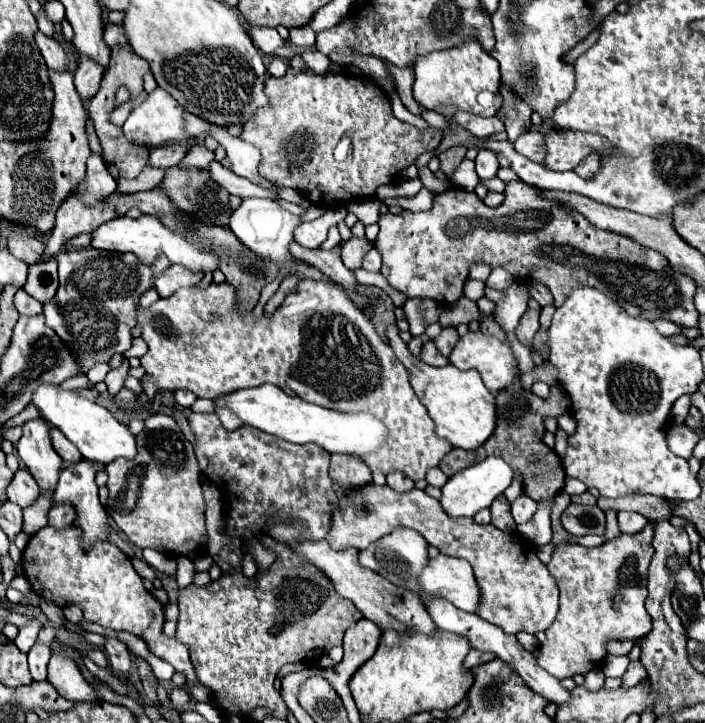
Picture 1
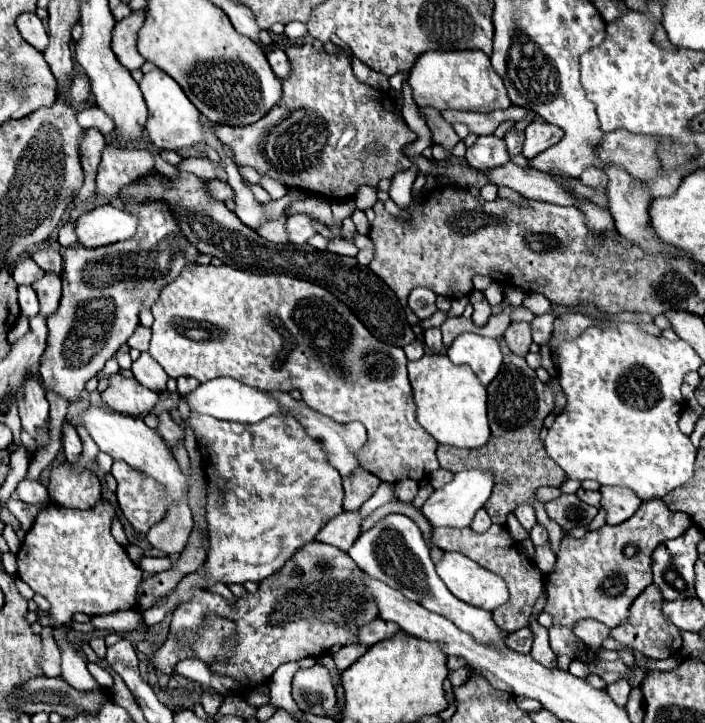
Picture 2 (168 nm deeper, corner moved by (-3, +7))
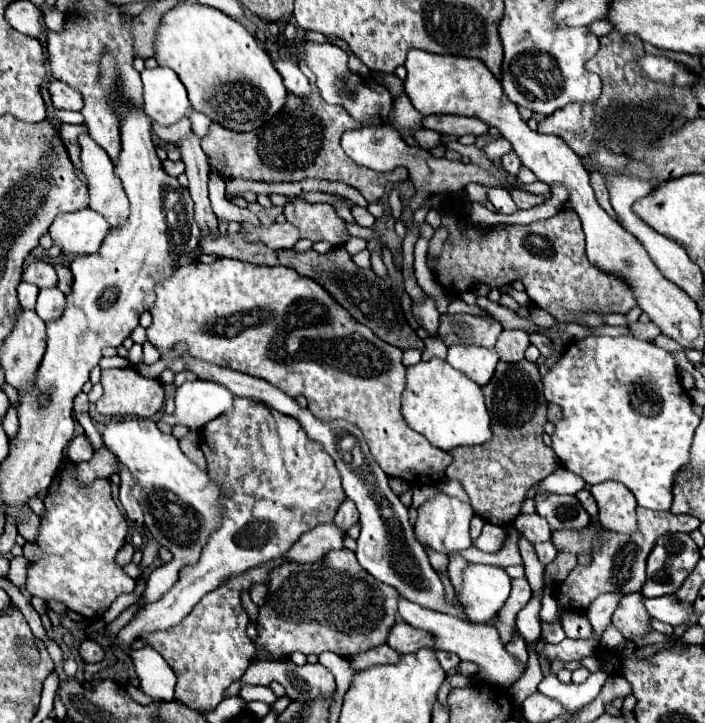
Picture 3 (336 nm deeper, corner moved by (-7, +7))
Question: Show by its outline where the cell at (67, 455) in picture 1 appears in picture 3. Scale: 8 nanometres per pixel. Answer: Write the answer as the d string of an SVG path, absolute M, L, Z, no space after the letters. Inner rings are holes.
M76 436L70 442L66 454L74 464L80 464L80 462L88 462L94 456L94 448L92 448L92 444L90 444L90 440L86 436Z

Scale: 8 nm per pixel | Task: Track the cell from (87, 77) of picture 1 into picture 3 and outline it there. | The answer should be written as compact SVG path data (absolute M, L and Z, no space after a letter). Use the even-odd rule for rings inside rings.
M48 80L48 92L52 98L54 108L64 108L64 110L82 110L82 96L68 84L60 80Z

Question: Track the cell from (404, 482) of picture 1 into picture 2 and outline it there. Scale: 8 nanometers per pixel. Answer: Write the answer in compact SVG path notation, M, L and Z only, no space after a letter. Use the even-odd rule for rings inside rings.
M404 478L404 480L396 482L394 486L396 486L396 496L400 500L404 500L404 502L412 500L416 496L416 492L418 492L418 482L412 480L412 478Z

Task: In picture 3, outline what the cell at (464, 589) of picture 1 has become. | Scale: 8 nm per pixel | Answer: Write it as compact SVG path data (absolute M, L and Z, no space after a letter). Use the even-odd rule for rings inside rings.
M468 564L460 602L472 622L488 622L504 606L510 594L510 576L504 568L488 564Z

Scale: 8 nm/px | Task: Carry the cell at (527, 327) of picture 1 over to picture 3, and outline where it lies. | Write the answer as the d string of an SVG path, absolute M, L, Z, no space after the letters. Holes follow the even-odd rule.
M504 330L498 336L496 352L502 362L520 362L524 358L524 350L528 348L530 340L524 330Z

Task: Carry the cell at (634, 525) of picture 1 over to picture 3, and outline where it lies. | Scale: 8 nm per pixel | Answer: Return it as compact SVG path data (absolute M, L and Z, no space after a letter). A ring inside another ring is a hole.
M602 482L590 488L592 496L596 498L604 528L612 532L632 534L636 532L636 498L634 494L620 482Z

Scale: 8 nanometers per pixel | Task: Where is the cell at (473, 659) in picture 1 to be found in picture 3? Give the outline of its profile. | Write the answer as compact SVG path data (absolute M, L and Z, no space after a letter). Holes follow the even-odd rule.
M434 652L434 654L436 654L440 666L442 666L446 672L452 670L452 668L456 668L456 666L460 664L460 658L458 658L458 656L452 656L452 652Z

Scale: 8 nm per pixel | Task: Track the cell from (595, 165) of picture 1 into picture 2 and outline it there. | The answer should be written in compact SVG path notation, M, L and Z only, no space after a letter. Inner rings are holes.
M588 166L588 168L582 172L580 180L582 180L586 186L592 186L592 188L596 188L596 190L604 190L606 184L608 184L608 176L606 176L600 168L596 168L596 166Z

